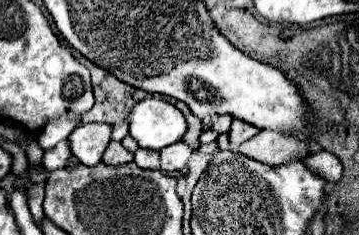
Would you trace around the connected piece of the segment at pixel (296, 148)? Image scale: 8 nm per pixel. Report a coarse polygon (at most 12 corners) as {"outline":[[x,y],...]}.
{"outline":[[261,130],[239,152],[279,166],[309,154],[307,142]]}

